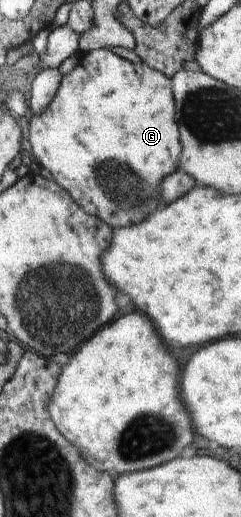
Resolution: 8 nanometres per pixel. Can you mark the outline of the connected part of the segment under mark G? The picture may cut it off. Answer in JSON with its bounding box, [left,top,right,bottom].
[29,48,182,229]

